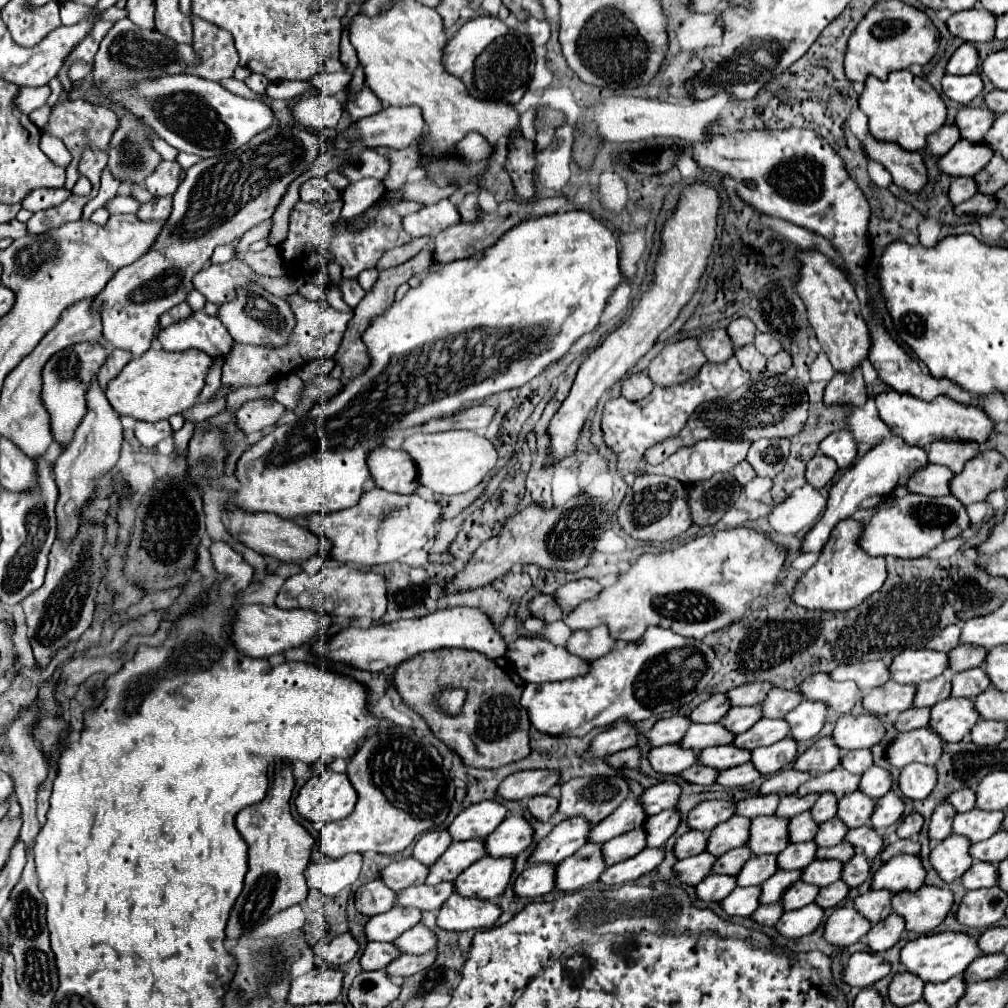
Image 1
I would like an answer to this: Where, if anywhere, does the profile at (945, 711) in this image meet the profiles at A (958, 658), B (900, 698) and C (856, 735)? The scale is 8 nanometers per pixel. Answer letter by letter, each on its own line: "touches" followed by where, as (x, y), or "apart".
A: apart
B: apart
C: apart

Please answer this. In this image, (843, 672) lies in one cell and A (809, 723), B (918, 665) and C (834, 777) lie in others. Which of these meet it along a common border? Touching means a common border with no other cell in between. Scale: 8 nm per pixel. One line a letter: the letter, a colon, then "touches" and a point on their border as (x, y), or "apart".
A: apart
B: touches (888, 670)
C: apart

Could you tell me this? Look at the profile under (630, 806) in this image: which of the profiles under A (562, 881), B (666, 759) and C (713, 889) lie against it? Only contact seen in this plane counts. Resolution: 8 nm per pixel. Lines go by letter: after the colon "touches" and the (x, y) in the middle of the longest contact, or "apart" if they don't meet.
A: touches (595, 843)
B: apart
C: apart

